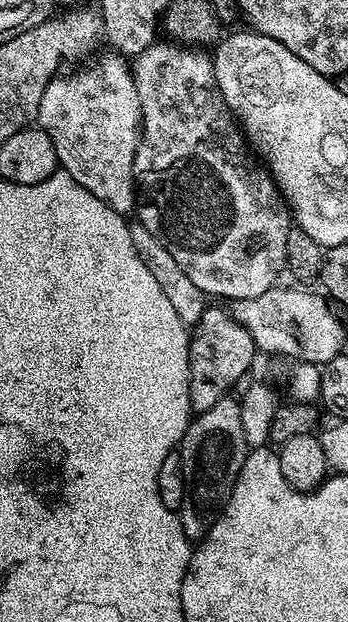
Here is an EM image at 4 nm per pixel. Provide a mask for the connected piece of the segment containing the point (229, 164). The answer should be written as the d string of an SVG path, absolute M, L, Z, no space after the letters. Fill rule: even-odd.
M155 42L143 54L139 54L132 61L133 81L135 90L139 90L139 102L141 103L141 144L135 154L133 163L133 179L142 197L145 196L158 208L161 213L157 216L156 227L161 227L160 235L169 249L169 254L183 266L183 270L206 294L206 297L222 296L225 300L236 302L238 300L250 300L259 298L267 290L271 290L280 280L277 280L286 271L285 255L287 254L287 234L291 227L291 213L289 205L285 203L285 197L277 188L269 174L269 169L255 155L250 143L245 138L245 133L239 127L233 112L227 106L227 102L221 97L221 91L215 78L212 59L204 56L204 51L193 46L182 46L176 42Z

